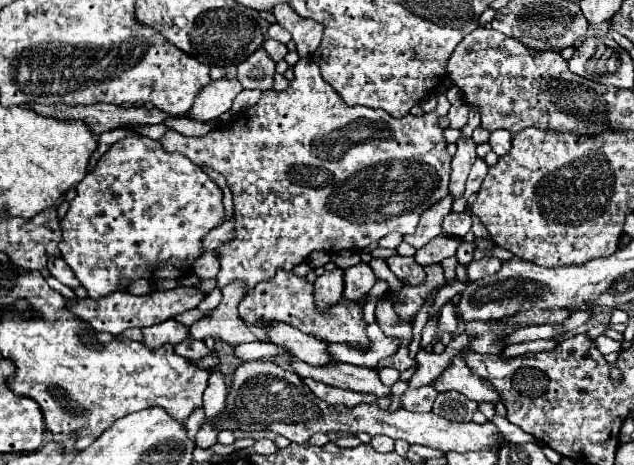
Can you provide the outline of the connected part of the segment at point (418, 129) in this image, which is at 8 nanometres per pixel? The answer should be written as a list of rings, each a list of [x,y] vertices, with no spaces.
[[[301,58],[295,64],[295,80],[289,84],[287,90],[283,90],[283,92],[265,90],[261,94],[261,100],[255,106],[251,106],[249,110],[241,112],[233,122],[217,126],[217,128],[213,128],[209,134],[205,134],[201,138],[187,138],[187,136],[181,136],[181,134],[177,134],[173,130],[165,132],[159,138],[159,144],[163,144],[163,150],[185,154],[197,166],[213,168],[215,172],[225,176],[227,186],[233,192],[233,222],[235,222],[233,238],[215,250],[217,256],[219,256],[219,262],[221,262],[221,270],[217,274],[217,286],[215,286],[213,292],[209,292],[203,298],[203,302],[197,308],[201,308],[203,312],[215,308],[219,304],[219,300],[221,300],[221,290],[227,284],[235,282],[235,280],[241,280],[245,284],[245,290],[251,290],[251,288],[255,288],[255,284],[259,284],[263,280],[271,280],[277,274],[277,270],[291,272],[293,266],[305,262],[307,256],[311,252],[315,252],[315,250],[323,250],[327,254],[335,254],[335,252],[341,252],[341,250],[363,250],[363,248],[367,248],[369,244],[377,242],[379,238],[383,238],[389,232],[399,232],[399,234],[415,232],[419,216],[431,204],[437,204],[439,200],[443,200],[449,194],[447,186],[449,186],[449,172],[451,172],[451,156],[447,152],[447,142],[445,142],[445,136],[443,136],[443,128],[439,128],[439,124],[437,124],[437,118],[445,116],[449,108],[451,108],[451,104],[449,104],[445,92],[437,95],[435,112],[425,114],[425,116],[411,116],[411,114],[407,114],[403,118],[393,118],[391,114],[387,114],[383,110],[373,110],[373,108],[367,108],[367,106],[347,106],[343,102],[343,98],[339,98],[339,94],[335,94],[333,88],[327,82],[323,82],[323,78],[319,74],[319,66],[313,60]]]

